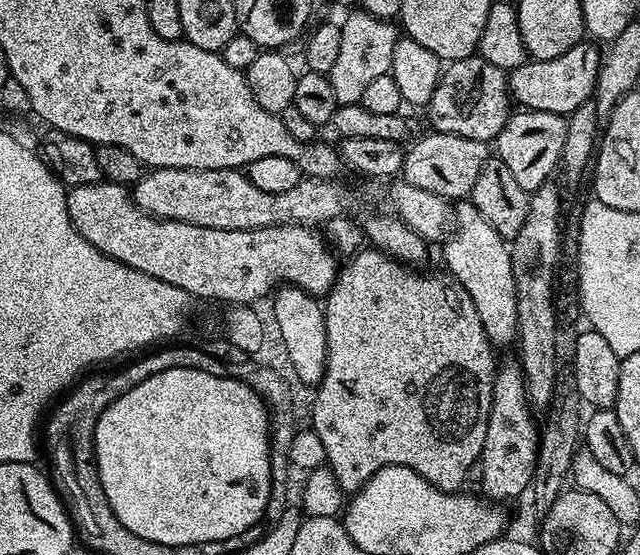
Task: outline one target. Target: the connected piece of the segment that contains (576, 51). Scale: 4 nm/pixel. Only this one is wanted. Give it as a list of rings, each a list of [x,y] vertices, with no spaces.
[[[584,40],[569,48],[569,52],[561,52],[561,56],[553,60],[522,62],[507,74],[507,88],[512,99],[522,109],[570,116],[574,110],[581,108],[581,104],[592,101],[597,84],[600,53],[598,45]]]

